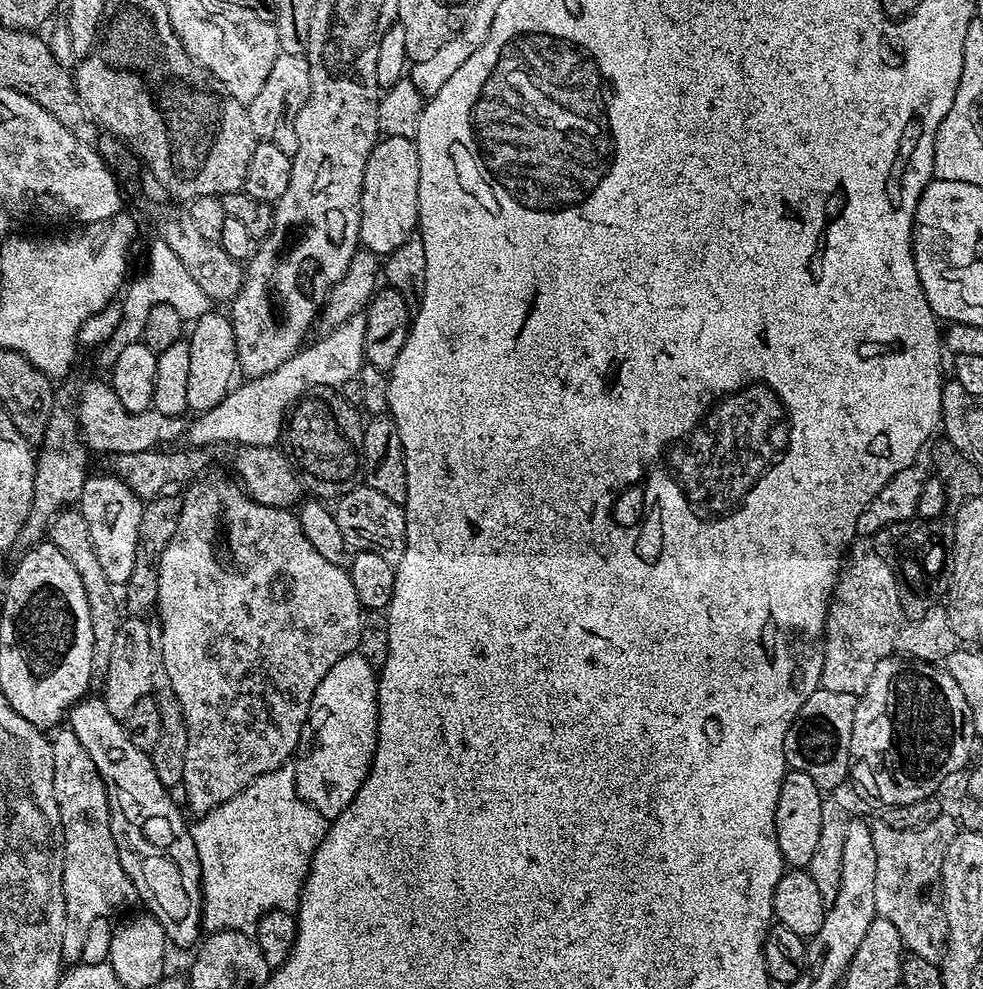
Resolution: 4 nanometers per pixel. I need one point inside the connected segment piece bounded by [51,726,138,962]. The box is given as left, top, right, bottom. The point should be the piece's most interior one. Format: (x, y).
(94, 884)

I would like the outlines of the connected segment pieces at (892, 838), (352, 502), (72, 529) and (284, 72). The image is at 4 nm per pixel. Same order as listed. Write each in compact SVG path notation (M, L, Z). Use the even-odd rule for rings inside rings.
M948 814L934 818L924 828L894 830L876 822L872 824L874 855L878 857L878 870L874 877L874 906L876 915L887 918L898 934L902 934L905 949L911 955L939 961L943 957L948 939L948 923L943 915L928 912L924 905L924 891L940 878L942 858L946 858L946 846L956 837L958 824Z
M353 486L346 495L339 497L334 504L335 518L342 530L347 547L356 552L373 552L395 566L402 562L406 550L406 518L401 505L390 502L386 494L367 486Z
M66 507L57 513L48 527L47 539L62 550L62 555L72 563L74 570L78 570L78 578L82 578L82 590L86 590L86 606L90 606L90 622L94 630L91 687L103 689L106 670L110 666L110 646L114 646L114 634L118 634L122 619L122 604L117 589L102 571L102 565L94 555L94 542L90 542L90 526L86 526L86 518L82 518L75 507Z
M281 52L279 58L270 66L270 78L266 78L262 90L254 94L248 105L250 126L254 126L257 141L278 146L287 156L293 156L298 150L298 134L294 134L294 122L298 118L298 110L306 106L306 98L310 94L310 66L307 55L286 54Z

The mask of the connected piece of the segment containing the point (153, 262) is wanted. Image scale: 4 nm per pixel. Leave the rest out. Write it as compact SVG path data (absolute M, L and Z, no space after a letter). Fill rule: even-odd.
M153 240L152 249L148 252L148 269L136 281L133 279L127 285L126 295L122 300L122 320L113 336L99 349L100 364L104 370L111 370L114 362L118 362L118 354L122 354L126 346L141 343L146 318L154 306L169 304L181 315L184 322L195 322L202 314L213 311L214 301L198 286L198 282L194 282L194 278L190 278L190 273L186 271L186 266L182 266L178 254L174 254L174 250L170 250L164 240Z

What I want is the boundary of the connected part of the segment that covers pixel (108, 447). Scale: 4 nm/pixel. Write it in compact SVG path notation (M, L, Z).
M92 380L81 392L78 392L79 431L84 444L93 453L134 454L135 452L151 452L161 446L168 446L171 440L185 435L186 424L179 416L158 414L154 410L131 412L118 402L118 394L114 394L111 383Z

